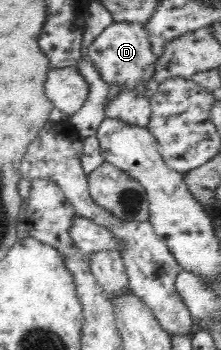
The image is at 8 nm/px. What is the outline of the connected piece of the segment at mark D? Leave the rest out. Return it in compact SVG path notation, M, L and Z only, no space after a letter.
M113 21L95 37L87 48L87 54L101 78L107 84L120 84L122 90L134 90L141 82L153 78L158 61L151 48L146 25L136 22Z

